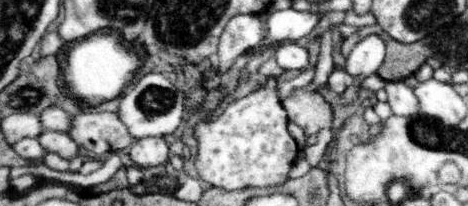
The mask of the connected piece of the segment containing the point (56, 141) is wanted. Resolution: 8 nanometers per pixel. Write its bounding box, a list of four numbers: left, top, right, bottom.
[37,131,79,159]

